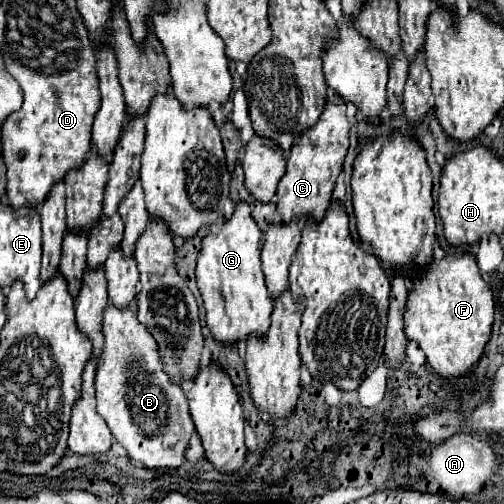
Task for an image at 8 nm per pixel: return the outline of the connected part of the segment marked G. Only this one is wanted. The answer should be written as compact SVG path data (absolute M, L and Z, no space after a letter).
M238 201L236 211L200 243L202 249L198 255L196 281L206 307L206 323L214 339L222 343L232 345L240 339L246 339L248 333L264 333L270 327L272 299L260 269L262 243L262 229L256 221L252 221L246 201Z

